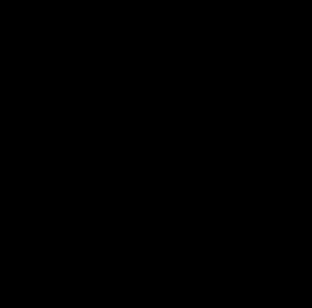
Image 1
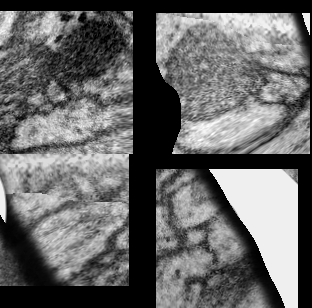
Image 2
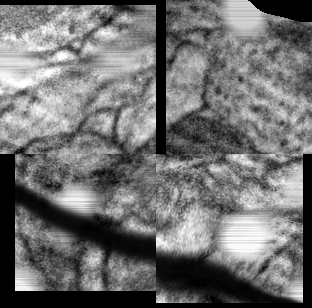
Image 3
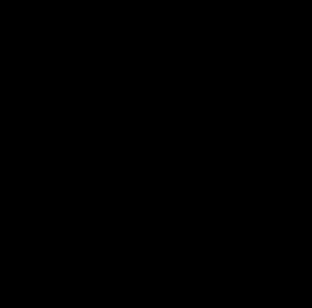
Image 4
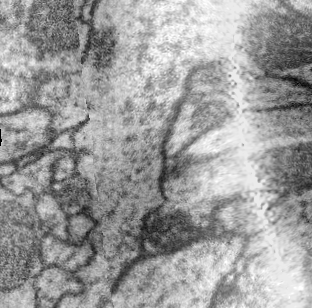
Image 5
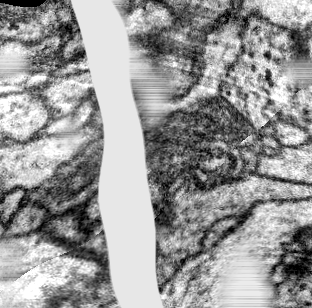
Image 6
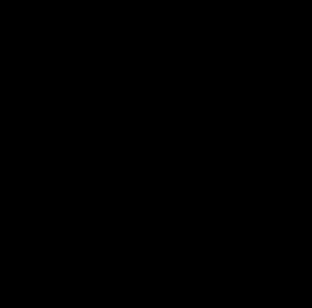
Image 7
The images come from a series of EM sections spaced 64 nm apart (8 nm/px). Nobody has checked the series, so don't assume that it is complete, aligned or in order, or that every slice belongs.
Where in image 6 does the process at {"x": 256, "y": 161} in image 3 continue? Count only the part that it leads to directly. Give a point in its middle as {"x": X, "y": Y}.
{"x": 287, "y": 135}

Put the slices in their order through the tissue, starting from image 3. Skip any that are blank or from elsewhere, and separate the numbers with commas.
3, 6, 2, 5

